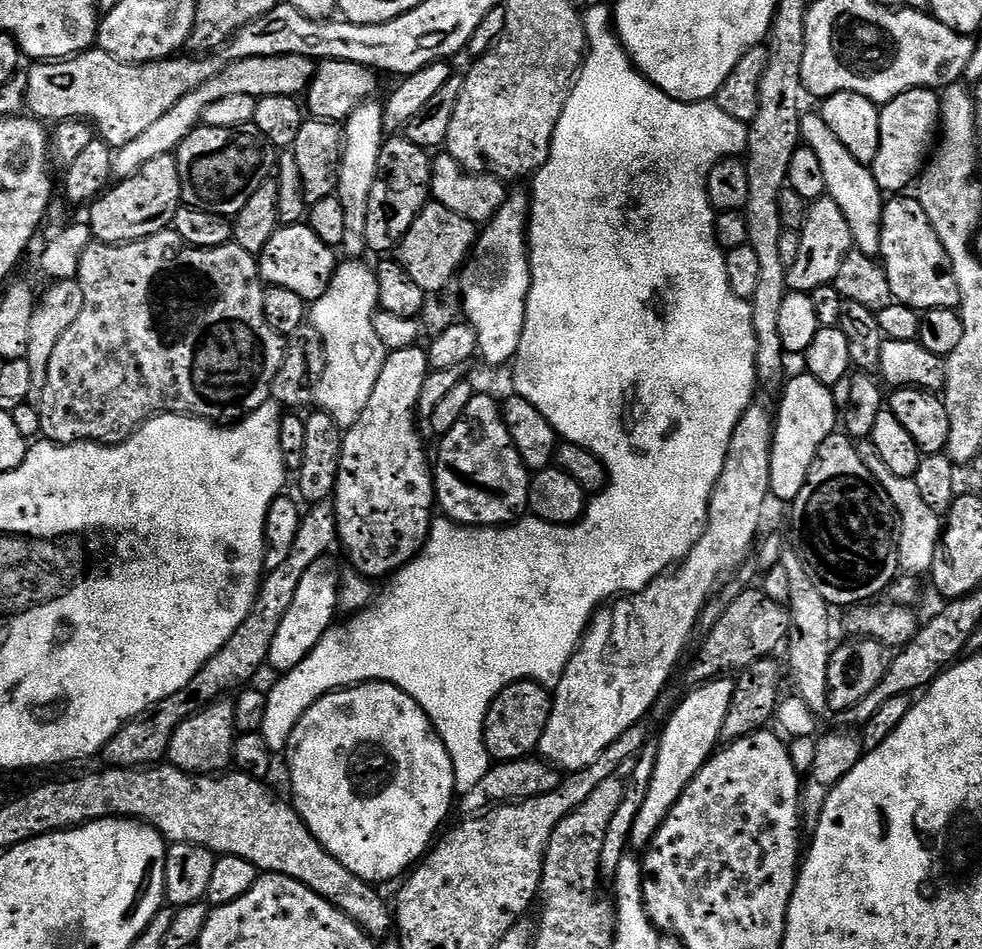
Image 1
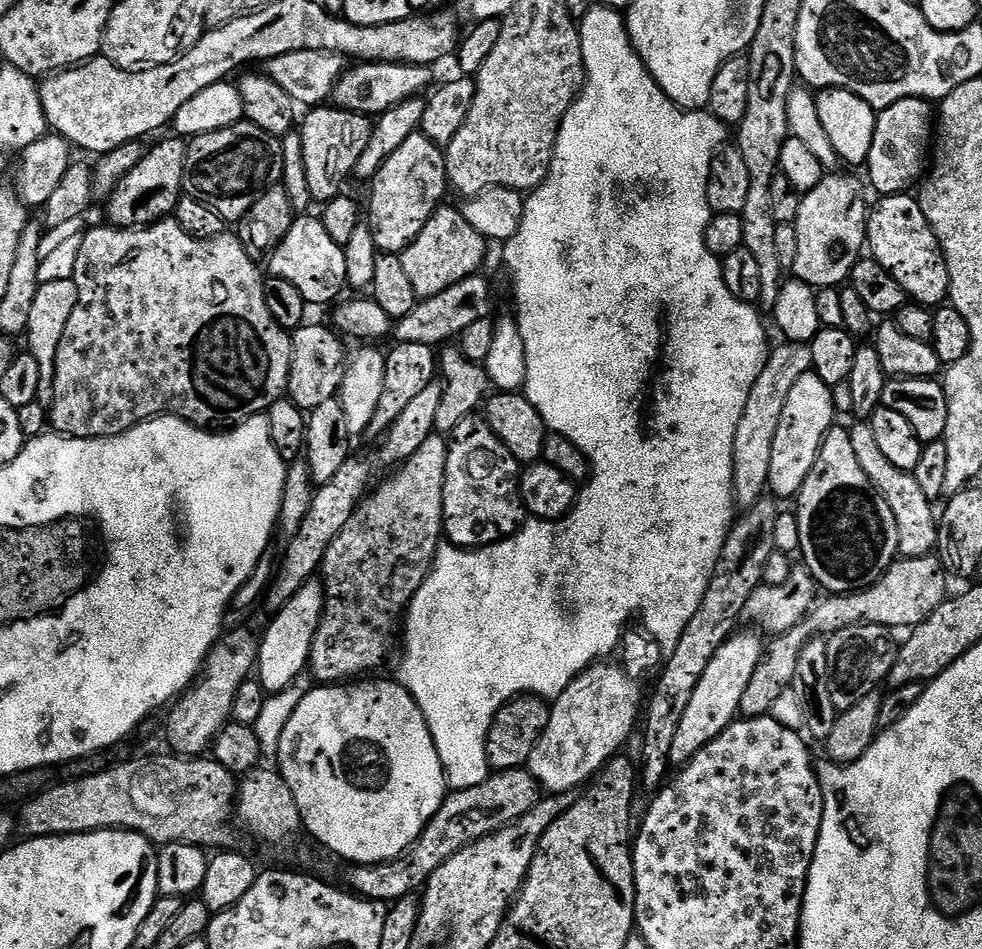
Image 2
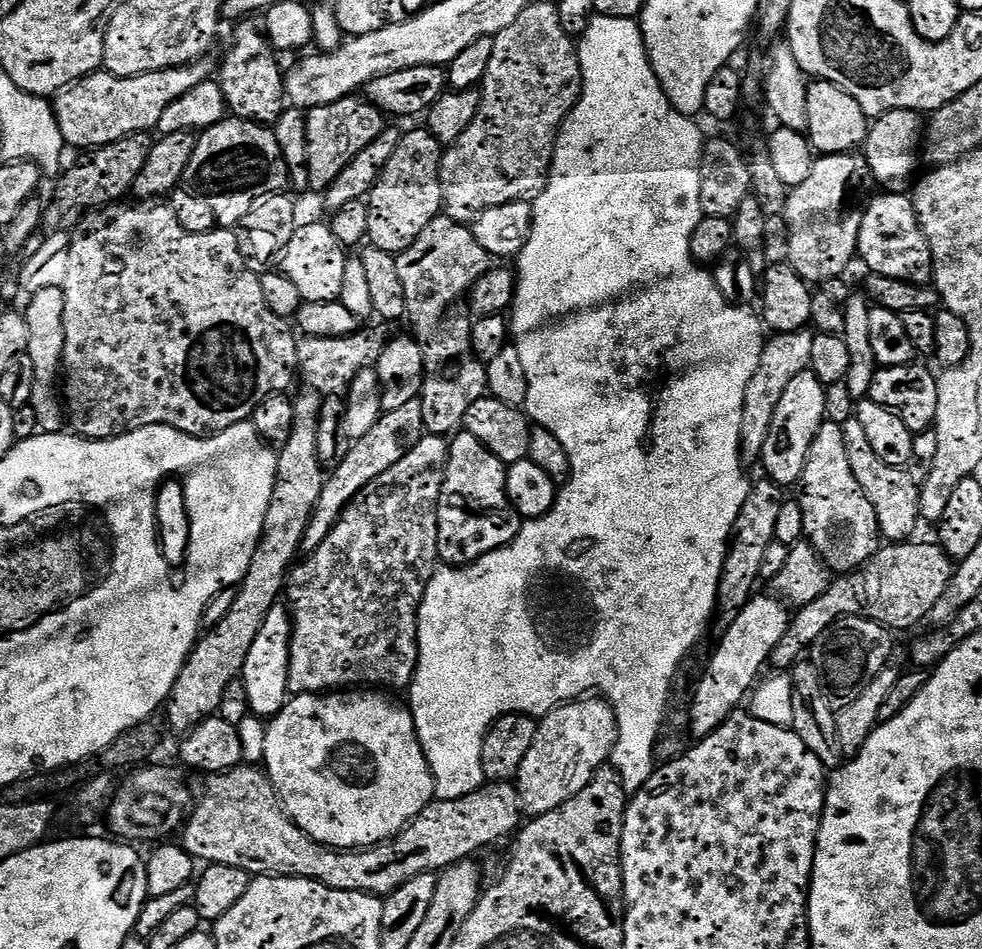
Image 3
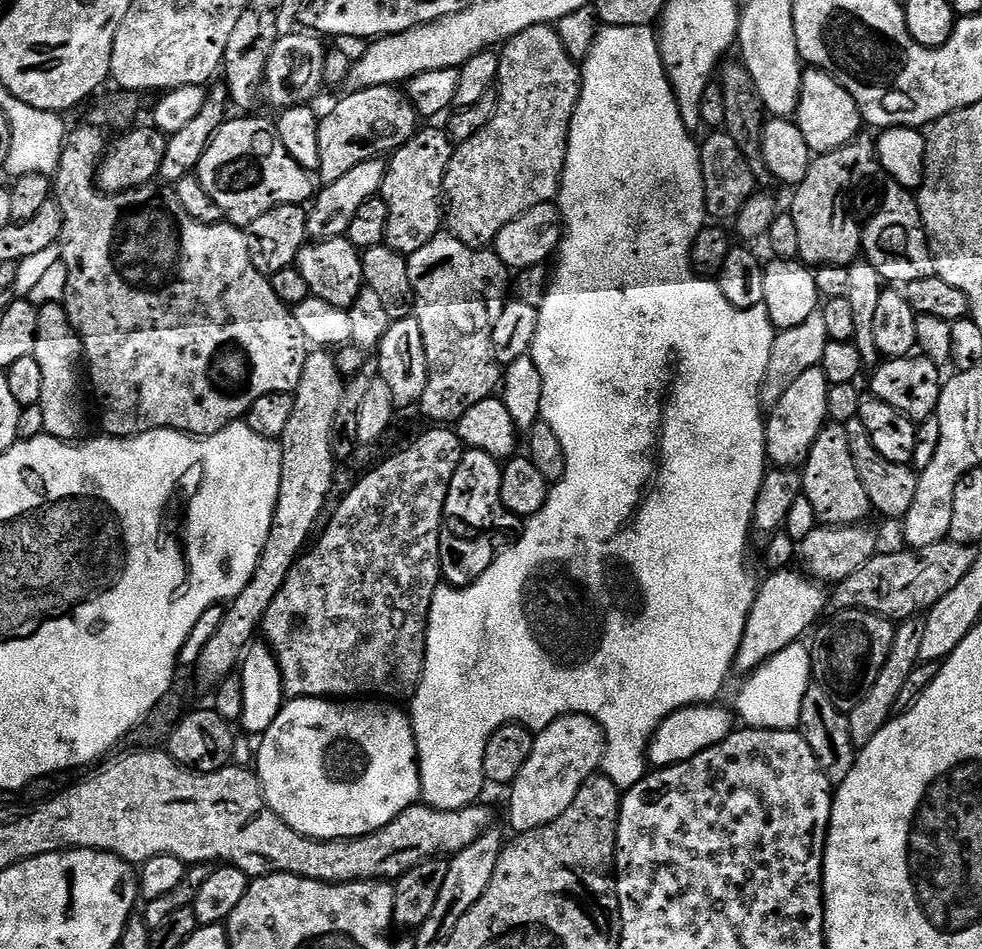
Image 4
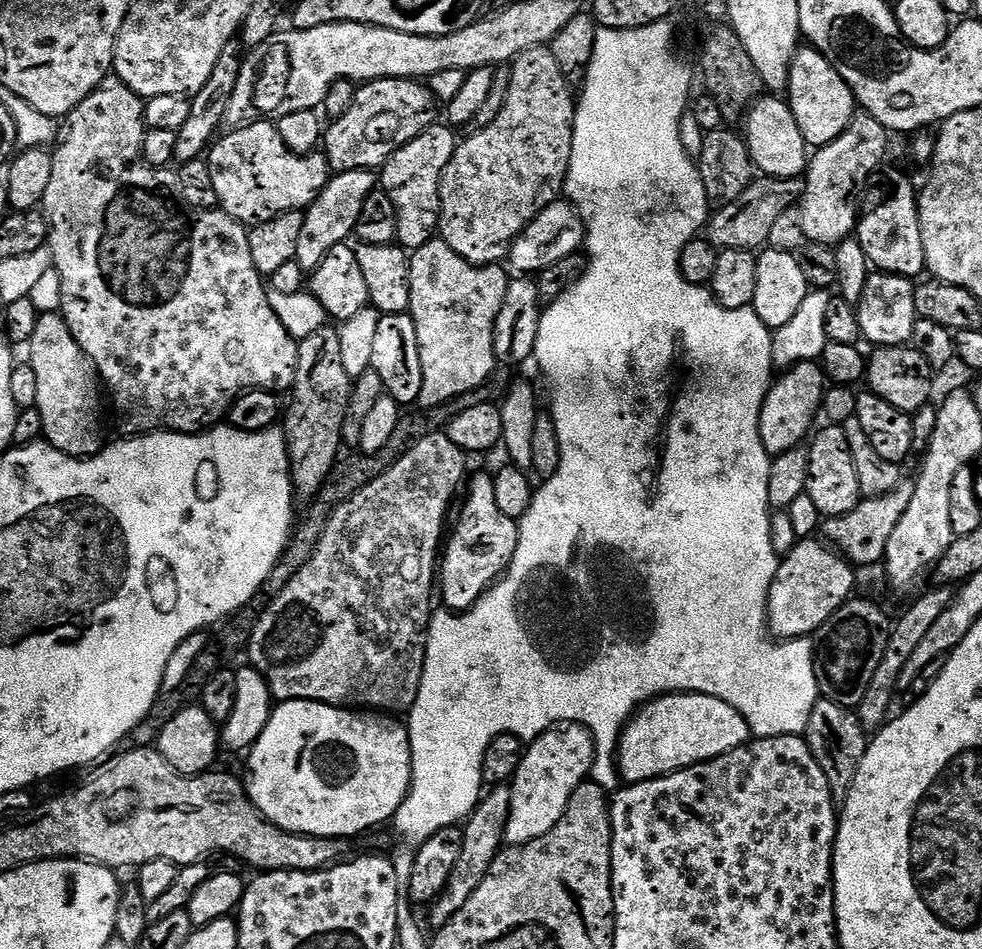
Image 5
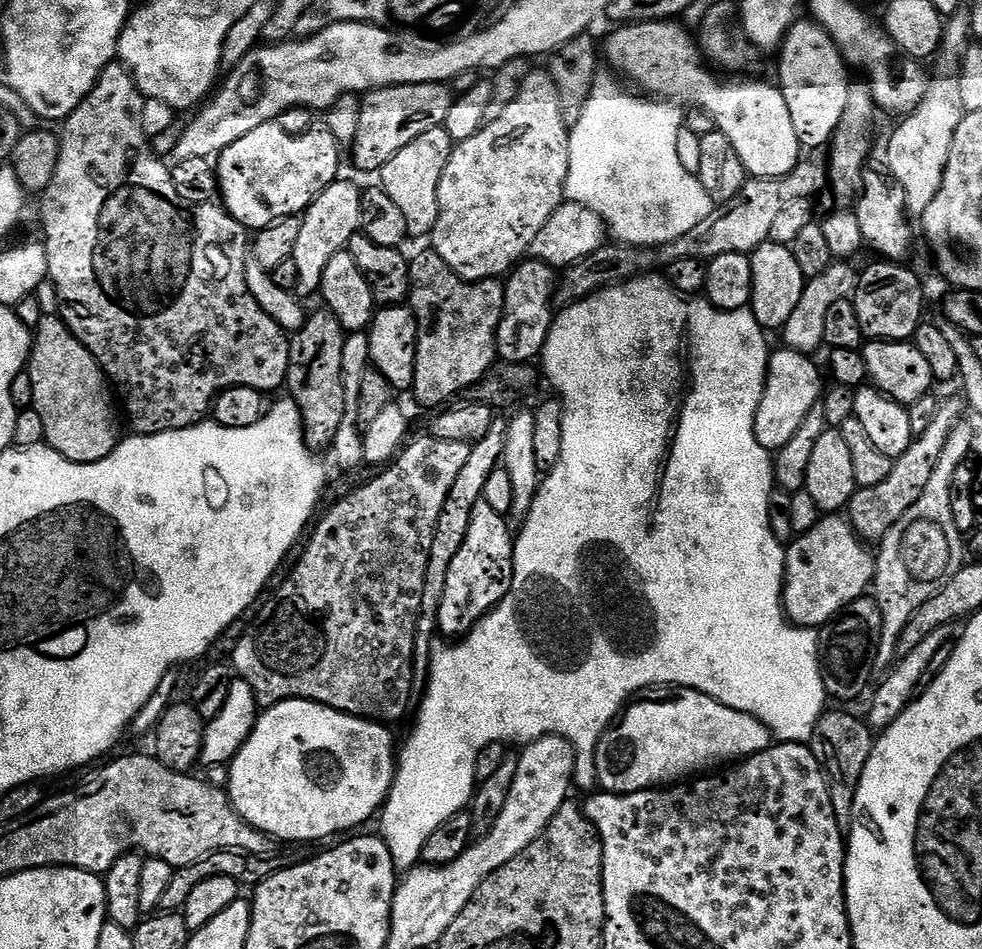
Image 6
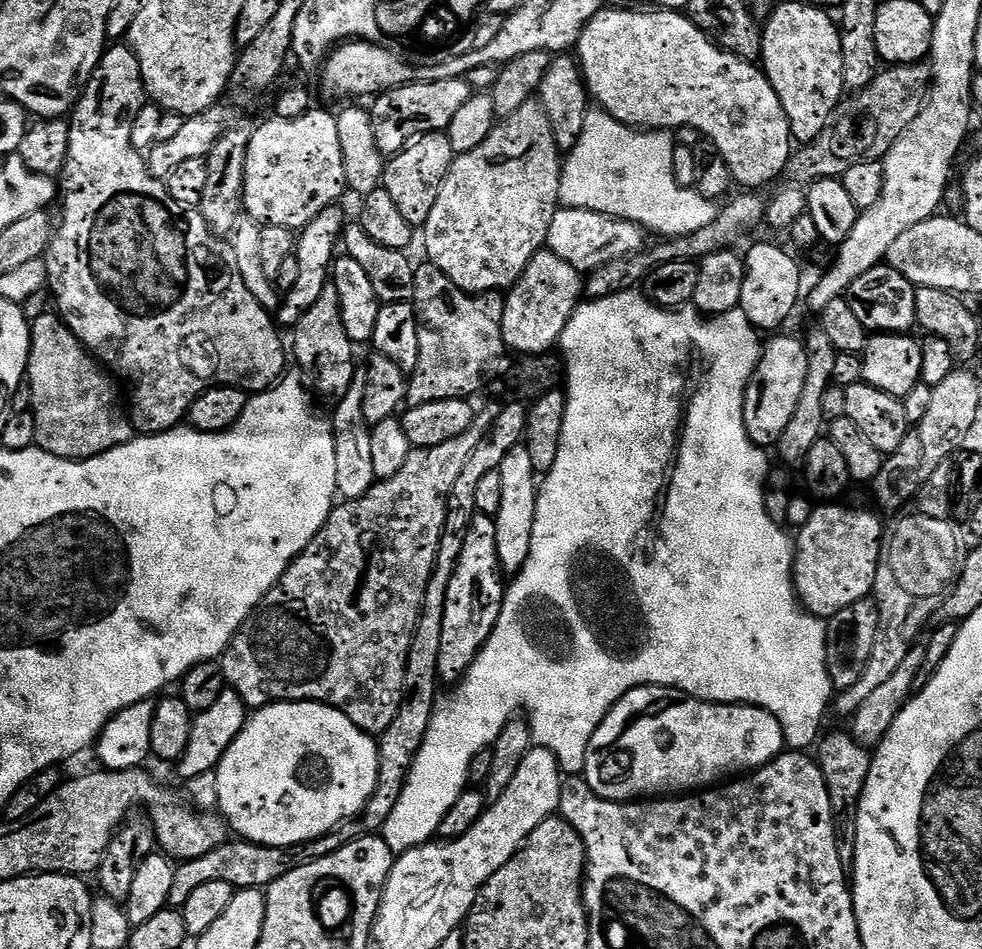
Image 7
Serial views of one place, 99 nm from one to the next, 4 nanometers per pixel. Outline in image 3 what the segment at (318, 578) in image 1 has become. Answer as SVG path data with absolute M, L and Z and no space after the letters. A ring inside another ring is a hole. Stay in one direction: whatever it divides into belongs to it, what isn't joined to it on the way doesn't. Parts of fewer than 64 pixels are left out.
M283 603L276 604L270 610L270 614L266 614L266 622L262 630L258 630L258 638L254 638L254 646L250 646L250 654L246 658L242 673L248 694L248 707L258 717L271 718L278 715L290 699L288 663L293 635L294 620L289 609Z

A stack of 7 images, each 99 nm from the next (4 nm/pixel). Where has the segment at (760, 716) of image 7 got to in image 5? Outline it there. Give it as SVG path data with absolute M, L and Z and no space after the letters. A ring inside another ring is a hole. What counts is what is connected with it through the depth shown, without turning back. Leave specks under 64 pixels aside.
M678 692L649 700L624 726L616 746L616 768L625 785L641 784L718 758L750 739L748 723L734 706L697 692Z

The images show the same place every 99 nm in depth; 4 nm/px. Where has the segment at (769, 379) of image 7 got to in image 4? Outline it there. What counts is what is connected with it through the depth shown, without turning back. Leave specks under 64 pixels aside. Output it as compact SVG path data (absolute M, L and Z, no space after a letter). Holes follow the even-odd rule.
M797 378L785 388L780 399L775 401L772 417L767 417L764 426L764 450L773 465L790 468L803 465L818 434L829 423L827 408L829 385L809 378Z

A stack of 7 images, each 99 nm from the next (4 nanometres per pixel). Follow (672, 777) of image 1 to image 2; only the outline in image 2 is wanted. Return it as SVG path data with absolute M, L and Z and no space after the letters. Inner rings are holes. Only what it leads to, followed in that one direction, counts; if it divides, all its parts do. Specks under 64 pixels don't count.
M737 631L730 637L718 650L718 654L714 654L710 666L706 666L706 674L702 674L702 682L698 682L694 689L694 698L690 698L690 706L686 706L686 714L678 726L677 736L674 737L674 746L670 749L673 765L687 764L694 758L694 754L698 754L698 750L718 738L718 734L722 734L722 730L726 730L737 719L742 693L750 683L750 677L762 658L765 646L765 641L755 631L744 631Z

